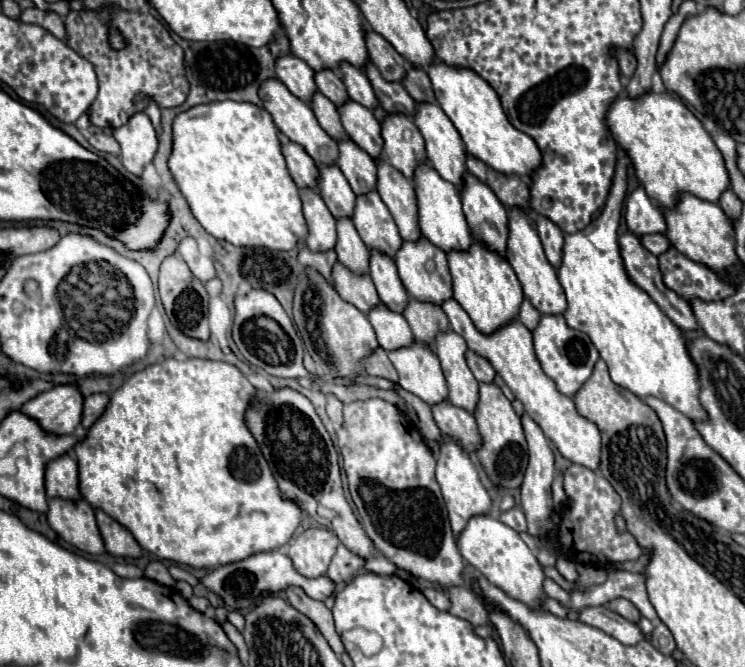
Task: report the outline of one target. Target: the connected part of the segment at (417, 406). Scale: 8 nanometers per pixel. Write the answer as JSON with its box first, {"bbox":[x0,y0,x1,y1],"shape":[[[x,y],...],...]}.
{"bbox":[394,384,442,440],"shape":[[[394,384],[394,390],[408,402],[408,406],[412,406],[418,412],[418,416],[420,416],[420,422],[418,422],[420,434],[426,440],[442,440],[442,432],[440,432],[440,428],[436,426],[436,422],[432,418],[430,406],[424,404],[424,400],[420,400],[418,396],[412,396],[412,392],[404,392],[404,388],[400,388],[400,384]]]}

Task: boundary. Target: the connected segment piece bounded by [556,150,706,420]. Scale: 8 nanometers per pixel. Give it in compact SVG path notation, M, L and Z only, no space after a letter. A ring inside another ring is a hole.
M620 150L614 184L602 216L584 230L564 234L562 262L556 270L568 302L564 318L570 328L590 336L618 386L640 398L656 396L672 404L690 420L706 420L706 412L698 402L698 370L688 354L688 344L682 340L678 326L658 308L658 304L628 280L620 260L616 230L626 194L626 166L628 158Z

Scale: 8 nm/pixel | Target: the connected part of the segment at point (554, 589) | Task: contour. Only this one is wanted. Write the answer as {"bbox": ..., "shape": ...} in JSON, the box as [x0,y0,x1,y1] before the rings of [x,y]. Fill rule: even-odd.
{"bbox":[544,578,570,604],"shape":[[[546,578],[544,580],[544,592],[548,594],[548,596],[552,596],[552,598],[556,598],[556,600],[560,600],[562,604],[566,604],[568,600],[570,600],[570,594],[568,592],[564,592],[554,580],[550,580],[550,578]]]}

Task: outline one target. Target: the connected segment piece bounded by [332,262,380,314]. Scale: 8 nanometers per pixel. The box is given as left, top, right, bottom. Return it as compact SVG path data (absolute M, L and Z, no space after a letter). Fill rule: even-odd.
M336 262L332 268L332 282L334 288L340 292L340 296L354 304L358 310L362 310L364 314L378 304L378 292L372 284L372 278L368 274L356 274L356 272L348 272L348 268L344 268L344 264Z

